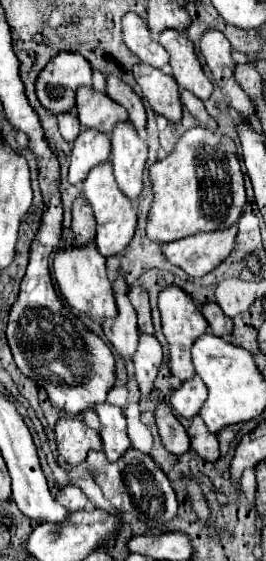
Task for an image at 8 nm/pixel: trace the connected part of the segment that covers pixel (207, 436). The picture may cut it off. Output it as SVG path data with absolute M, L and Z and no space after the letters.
M196 415L188 427L188 437L190 437L190 445L192 449L206 461L216 461L220 457L218 451L218 439L214 433L210 433L204 425L204 421Z

